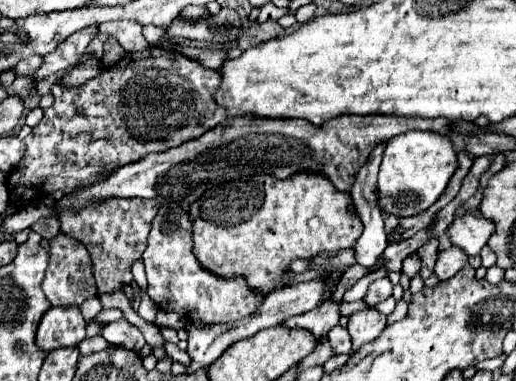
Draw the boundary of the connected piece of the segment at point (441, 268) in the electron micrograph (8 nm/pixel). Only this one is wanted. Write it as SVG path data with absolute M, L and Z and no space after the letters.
M447 247L439 253L435 263L435 275L445 281L455 275L455 271L463 269L467 265L467 255L459 247Z

